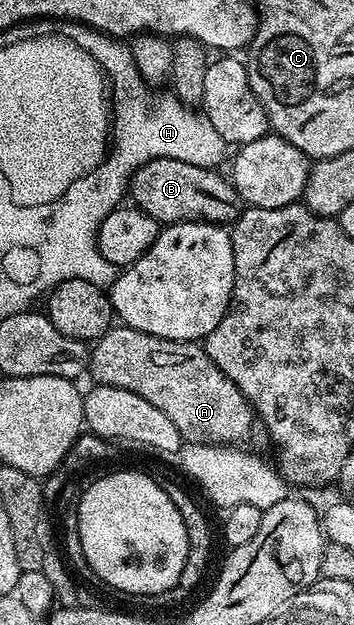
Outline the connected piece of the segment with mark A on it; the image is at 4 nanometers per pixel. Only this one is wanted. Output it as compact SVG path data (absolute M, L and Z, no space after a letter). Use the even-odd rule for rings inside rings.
M117 324L92 343L87 370L90 375L93 373L94 383L135 392L135 396L143 396L147 404L155 404L155 408L159 408L159 412L163 412L163 416L175 424L186 443L241 444L253 422L255 426L253 407L246 402L243 392L239 392L239 388L235 388L235 384L231 384L231 380L219 372L217 365L207 356L204 345L197 342L167 340Z

